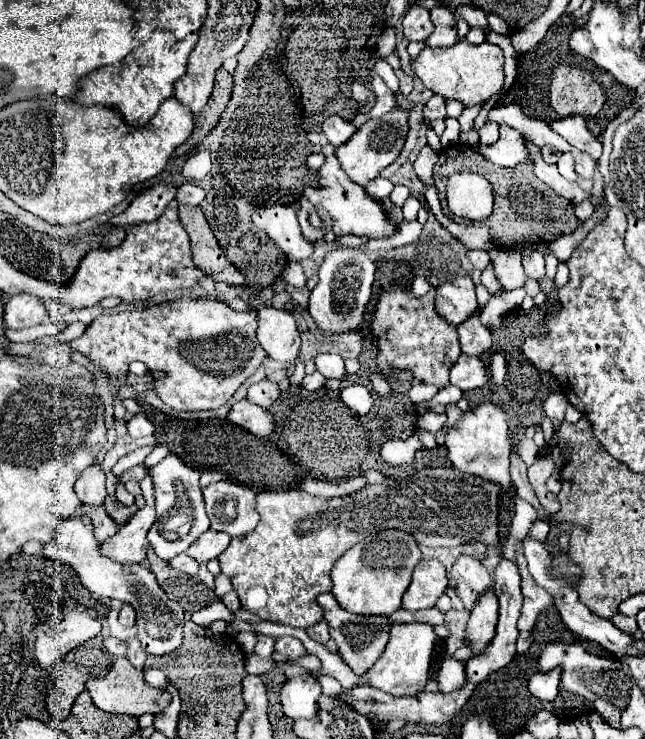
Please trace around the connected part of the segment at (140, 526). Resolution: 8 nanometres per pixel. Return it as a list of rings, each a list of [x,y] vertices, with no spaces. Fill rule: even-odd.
[[[147,474],[141,482],[141,490],[145,494],[147,504],[137,510],[137,514],[119,528],[119,532],[101,546],[101,553],[109,560],[117,560],[119,564],[139,564],[145,560],[149,542],[147,532],[155,522],[155,490],[151,484],[151,476]]]

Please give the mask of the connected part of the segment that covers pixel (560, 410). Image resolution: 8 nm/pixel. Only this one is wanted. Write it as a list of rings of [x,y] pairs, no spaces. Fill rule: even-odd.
[[[549,394],[549,398],[545,400],[543,404],[543,410],[545,414],[555,422],[555,426],[559,426],[563,422],[563,414],[565,414],[565,408],[567,408],[567,398],[563,394]]]

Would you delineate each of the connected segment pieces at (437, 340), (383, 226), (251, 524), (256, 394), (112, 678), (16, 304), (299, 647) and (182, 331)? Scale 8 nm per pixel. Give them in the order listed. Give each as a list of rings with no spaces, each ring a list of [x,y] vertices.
[[[391,288],[379,298],[379,306],[375,312],[375,320],[371,324],[371,332],[379,344],[379,356],[377,356],[377,366],[383,374],[387,374],[391,368],[401,368],[401,370],[411,370],[417,380],[425,384],[433,384],[437,388],[449,386],[449,370],[455,364],[455,360],[461,354],[461,346],[457,340],[457,328],[447,324],[437,310],[435,310],[435,290],[427,292],[423,298],[415,298],[411,292],[403,292],[401,288]]]
[[[334,154],[327,156],[325,164],[317,170],[317,186],[313,186],[313,192],[309,196],[313,198],[313,202],[319,202],[321,206],[325,206],[325,210],[329,212],[329,216],[333,220],[335,234],[387,238],[387,236],[393,236],[397,230],[397,224],[391,222],[383,204],[377,202],[375,198],[371,198],[359,184],[349,180],[349,176],[341,170]]]
[[[215,482],[203,490],[205,510],[211,528],[227,532],[229,536],[247,536],[257,524],[255,492],[233,482]]]
[[[261,380],[249,386],[245,396],[245,400],[251,400],[253,404],[259,404],[261,408],[269,408],[277,398],[279,398],[279,388],[275,382],[269,382],[269,380]]]
[[[125,656],[117,658],[105,676],[89,680],[89,682],[87,682],[87,690],[89,690],[91,700],[95,702],[95,706],[101,708],[103,712],[129,714],[129,716],[135,716],[135,718],[139,718],[139,716],[145,714],[145,712],[159,714],[159,712],[163,712],[163,710],[169,706],[169,702],[171,702],[171,694],[169,694],[167,690],[159,690],[159,688],[149,686],[149,684],[145,682],[145,678],[143,678],[143,672],[137,670]]]
[[[15,294],[5,302],[5,326],[11,330],[37,326],[45,320],[45,316],[45,304],[31,294]]]
[[[283,636],[283,638],[277,638],[275,640],[275,652],[295,660],[299,656],[303,656],[307,650],[303,648],[303,644],[297,640],[297,638],[291,638],[291,636]]]
[[[183,296],[183,298],[179,298],[179,300],[171,302],[171,304],[151,306],[151,308],[147,308],[147,310],[143,310],[143,312],[119,312],[119,314],[107,314],[107,312],[105,312],[105,314],[101,314],[97,320],[93,320],[91,326],[83,332],[83,336],[77,338],[77,340],[73,340],[71,346],[73,346],[73,350],[85,354],[93,364],[105,368],[105,370],[111,374],[111,386],[119,386],[119,380],[125,376],[129,364],[131,364],[133,360],[141,360],[141,362],[143,362],[145,366],[149,366],[151,370],[163,370],[163,372],[167,372],[167,378],[157,380],[157,384],[155,384],[157,396],[159,396],[167,406],[171,406],[171,408],[175,408],[175,410],[187,410],[187,412],[193,412],[193,410],[213,410],[215,406],[223,406],[223,404],[235,394],[235,390],[237,390],[237,388],[261,366],[261,362],[263,362],[265,352],[263,352],[263,348],[261,348],[261,344],[259,344],[259,340],[257,340],[257,322],[259,322],[259,318],[257,318],[257,310],[255,310],[255,308],[237,312],[237,310],[233,310],[229,304],[219,302],[219,300],[213,300],[213,298],[207,298],[207,296],[203,296],[203,298]]]

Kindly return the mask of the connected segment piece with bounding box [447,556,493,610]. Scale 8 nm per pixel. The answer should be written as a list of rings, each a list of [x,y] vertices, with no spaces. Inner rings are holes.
[[[461,556],[453,564],[453,570],[447,574],[447,578],[449,578],[449,588],[457,590],[457,596],[463,600],[465,610],[471,610],[479,594],[487,592],[487,588],[491,588],[493,584],[485,566],[471,556]]]

